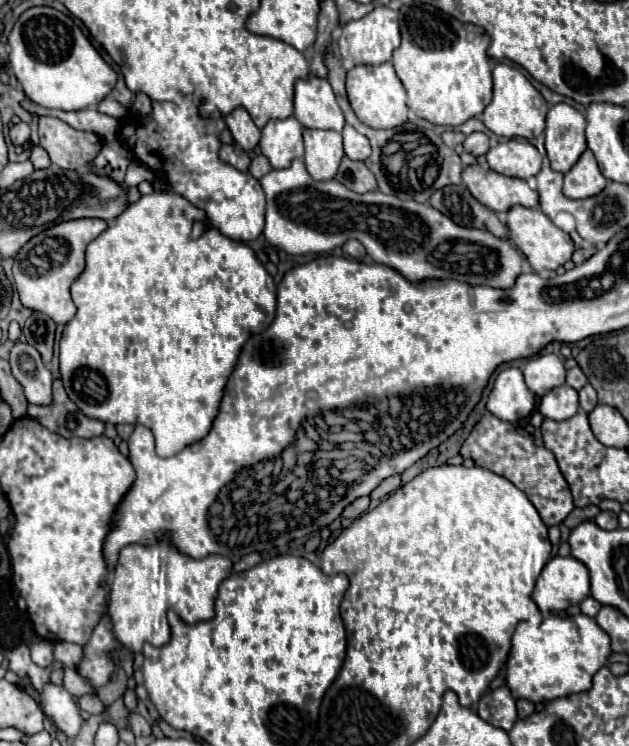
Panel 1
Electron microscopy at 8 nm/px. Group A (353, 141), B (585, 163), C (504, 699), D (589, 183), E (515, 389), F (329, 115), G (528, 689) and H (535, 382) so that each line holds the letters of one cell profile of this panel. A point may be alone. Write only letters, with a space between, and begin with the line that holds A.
A
B D
C
E
F
G
H

